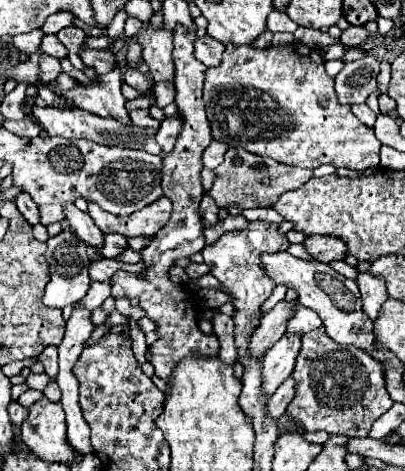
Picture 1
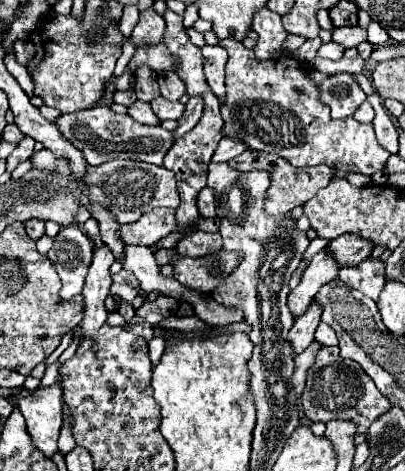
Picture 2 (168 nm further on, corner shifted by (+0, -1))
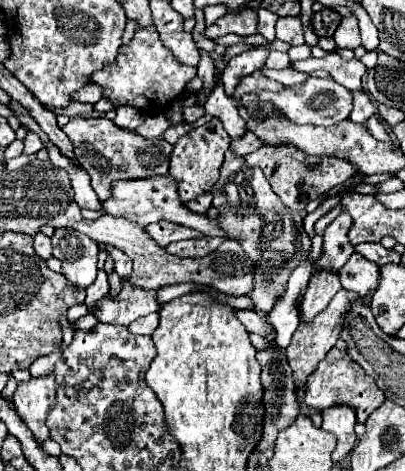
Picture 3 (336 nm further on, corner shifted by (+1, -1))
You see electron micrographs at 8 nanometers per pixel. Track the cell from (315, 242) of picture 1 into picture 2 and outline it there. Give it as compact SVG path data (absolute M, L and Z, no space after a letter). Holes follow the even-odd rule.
M341 235L333 241L329 241L329 251L335 255L337 263L343 265L357 265L371 257L373 243L369 239L363 239L359 235Z

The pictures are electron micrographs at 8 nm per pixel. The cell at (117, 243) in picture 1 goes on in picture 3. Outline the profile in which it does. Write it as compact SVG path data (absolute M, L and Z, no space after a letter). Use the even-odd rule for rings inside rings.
M234 309L234 315L236 315L236 319L242 321L244 327L246 327L248 331L252 331L252 333L258 333L258 335L264 337L264 335L270 331L268 323L262 321L254 311L248 311L248 309Z

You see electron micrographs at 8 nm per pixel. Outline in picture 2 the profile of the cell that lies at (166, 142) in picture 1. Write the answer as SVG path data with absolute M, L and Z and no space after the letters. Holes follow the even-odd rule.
M191 97L189 103L187 103L187 109L185 109L185 113L183 113L183 117L177 121L179 127L173 131L173 137L179 139L179 137L185 135L187 131L191 131L191 129L199 123L201 115L203 115L203 99Z

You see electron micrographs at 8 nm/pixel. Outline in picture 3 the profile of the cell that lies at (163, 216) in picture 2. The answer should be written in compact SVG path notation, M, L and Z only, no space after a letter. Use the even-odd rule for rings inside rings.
M160 221L160 223L150 223L144 227L144 231L160 245L166 247L172 241L182 241L182 239L194 239L194 237L202 237L200 231L170 223L170 221Z

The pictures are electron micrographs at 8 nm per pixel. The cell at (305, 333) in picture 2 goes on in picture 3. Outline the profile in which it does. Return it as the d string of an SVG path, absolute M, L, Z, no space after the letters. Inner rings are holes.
M314 273L308 283L308 291L304 293L304 299L300 303L300 323L310 323L320 311L328 307L328 303L340 289L342 285L336 273Z

